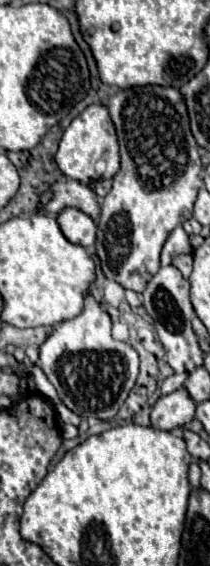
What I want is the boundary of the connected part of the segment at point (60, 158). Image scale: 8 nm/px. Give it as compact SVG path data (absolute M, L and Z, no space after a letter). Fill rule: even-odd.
M103 104L87 106L63 132L59 150L55 154L55 162L65 176L71 176L83 184L91 184L103 176L113 178L119 170L119 146L115 126L109 118L109 112Z

